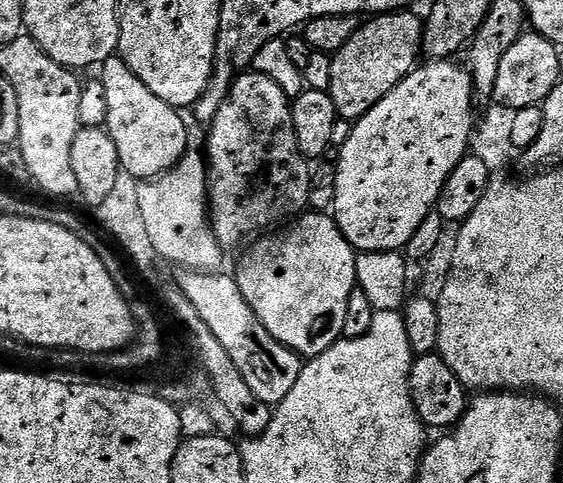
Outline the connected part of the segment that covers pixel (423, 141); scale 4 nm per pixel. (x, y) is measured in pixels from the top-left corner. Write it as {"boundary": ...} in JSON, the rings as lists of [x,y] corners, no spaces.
{"boundary":[[[432,60],[427,63],[429,66],[421,65],[412,73],[405,76],[403,81],[396,86],[395,90],[385,96],[379,104],[366,116],[355,119],[351,127],[351,134],[344,144],[339,147],[340,163],[336,166],[336,212],[334,219],[340,230],[344,234],[350,245],[360,252],[400,252],[407,247],[409,240],[418,232],[418,228],[428,219],[429,214],[437,209],[440,201],[440,194],[444,190],[444,185],[448,182],[448,177],[458,168],[458,164],[463,158],[469,157],[468,145],[472,142],[472,129],[478,126],[478,114],[476,118],[476,106],[472,103],[474,99],[473,79],[467,69],[464,70],[452,60]]]}

